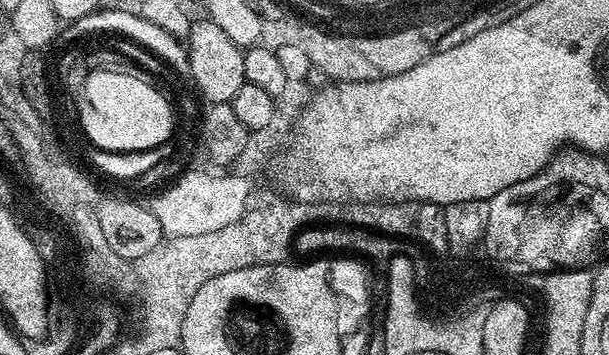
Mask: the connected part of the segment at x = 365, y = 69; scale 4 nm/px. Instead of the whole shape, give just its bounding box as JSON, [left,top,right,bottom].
[296,24,432,82]

